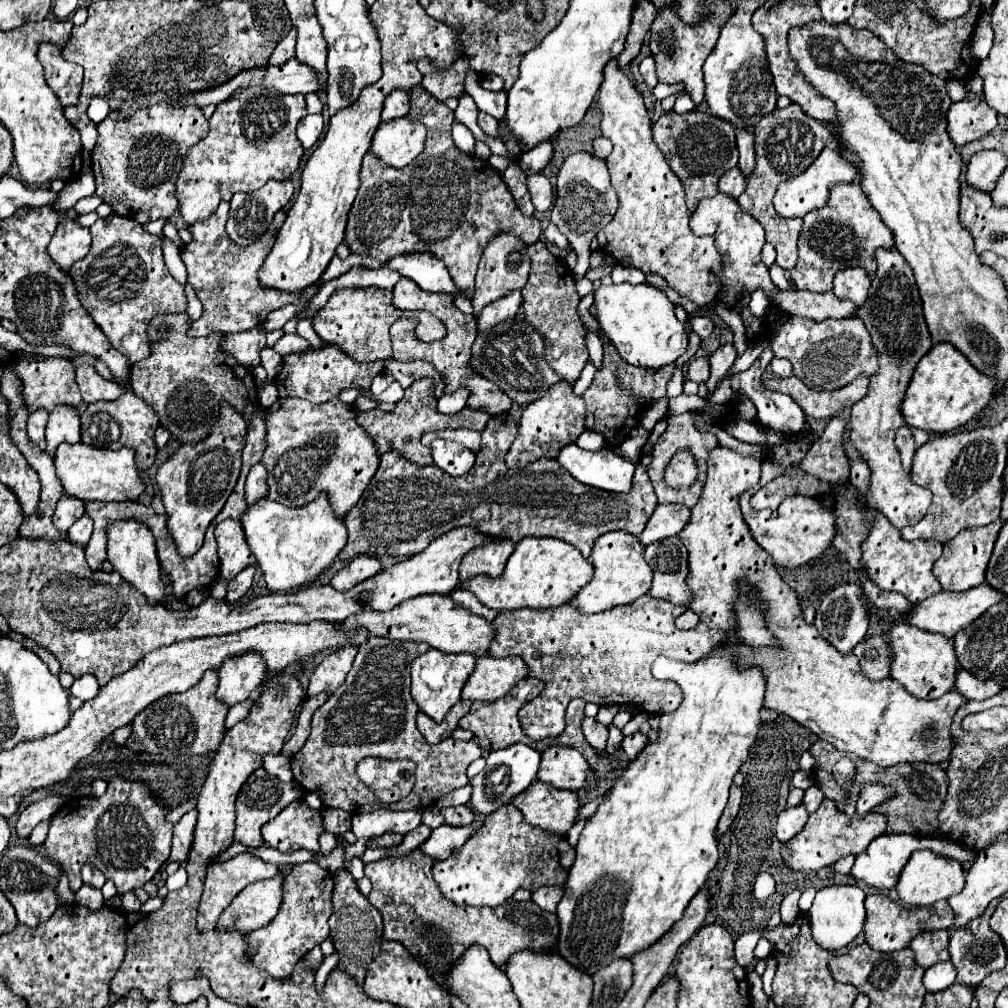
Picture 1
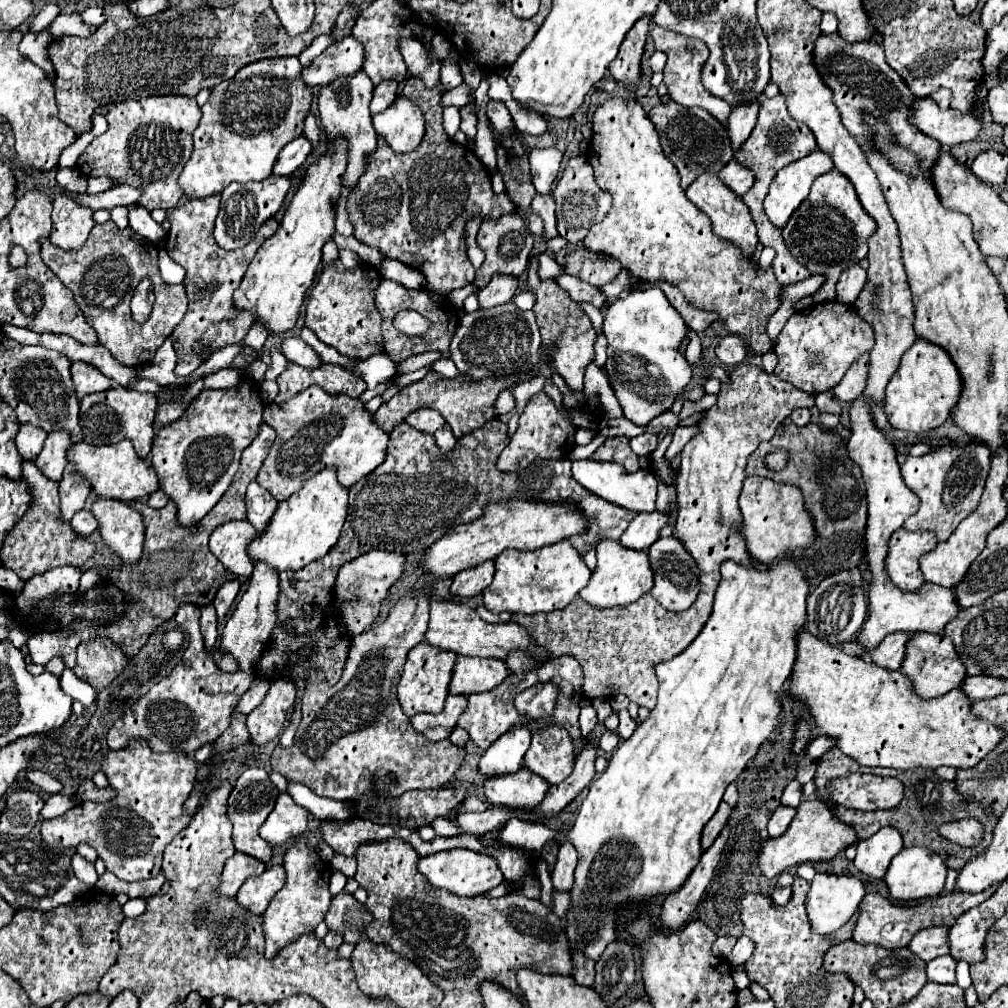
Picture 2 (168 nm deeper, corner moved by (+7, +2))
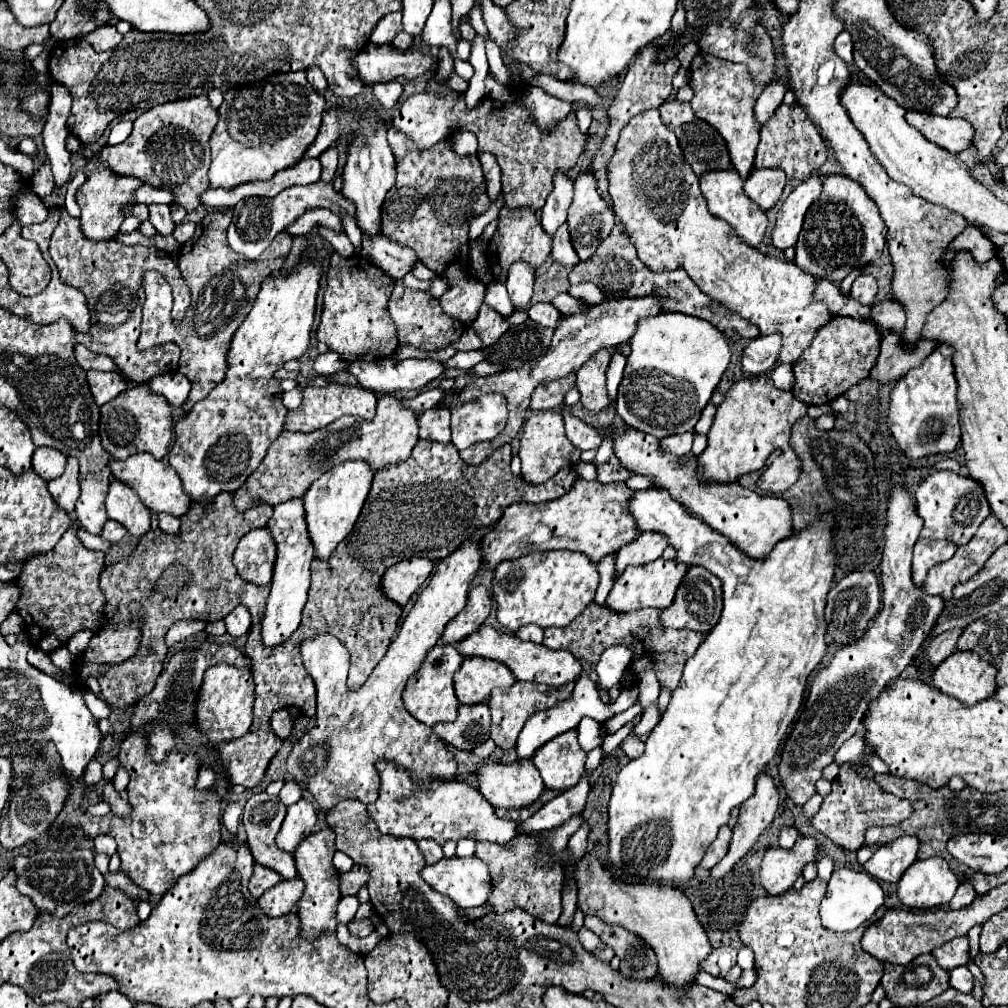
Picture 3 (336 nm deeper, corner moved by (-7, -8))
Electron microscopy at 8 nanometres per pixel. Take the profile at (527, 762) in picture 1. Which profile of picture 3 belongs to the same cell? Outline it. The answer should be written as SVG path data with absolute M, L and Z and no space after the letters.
M580 678L580 680L576 682L576 686L574 686L574 692L572 692L570 698L562 700L562 702L556 704L554 708L548 708L548 710L544 710L544 712L536 712L536 714L532 714L532 716L526 720L526 724L524 724L522 732L520 732L518 744L516 744L518 758L532 758L534 752L536 752L542 744L546 744L548 740L552 740L552 738L558 736L558 734L564 734L564 732L568 732L568 730L574 730L584 716L594 718L594 720L598 720L598 722L604 722L604 720L608 720L612 714L618 714L627 710L637 702L638 694L639 691L636 685L624 688L615 703L608 706L608 704L602 704L602 700L598 698L596 682L590 680L590 678Z

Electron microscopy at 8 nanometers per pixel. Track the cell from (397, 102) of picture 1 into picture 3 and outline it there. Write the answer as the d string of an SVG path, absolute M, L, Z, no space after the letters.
M396 80L372 84L372 94L384 108L394 108L394 104L398 102L398 98L402 94L402 86Z

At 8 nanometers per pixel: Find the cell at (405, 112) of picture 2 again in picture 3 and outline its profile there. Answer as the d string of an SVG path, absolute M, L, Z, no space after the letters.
M426 90L414 94L394 110L392 124L408 138L412 138L420 150L450 138L458 130L474 132L478 136L478 152L494 154L498 166L502 168L504 202L510 208L530 206L532 210L540 210L552 192L554 174L558 170L564 174L572 170L588 142L588 134L580 132L574 114L568 114L552 130L544 132L536 126L532 114L522 104L484 96L474 110L468 110L464 92L448 92L440 96Z

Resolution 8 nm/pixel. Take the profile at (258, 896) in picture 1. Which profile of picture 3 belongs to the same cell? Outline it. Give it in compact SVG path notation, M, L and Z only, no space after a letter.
M300 878L282 880L280 884L270 888L268 892L264 892L258 898L258 904L260 904L262 912L268 916L288 914L296 906L296 902L300 900L302 892L304 892L304 882Z

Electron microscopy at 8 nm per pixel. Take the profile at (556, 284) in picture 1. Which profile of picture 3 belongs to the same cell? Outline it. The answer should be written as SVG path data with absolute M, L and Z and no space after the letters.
M600 350L588 364L584 364L576 374L576 386L580 390L580 402L584 408L592 412L600 412L610 406L608 390L606 390L606 368L610 362L610 352Z

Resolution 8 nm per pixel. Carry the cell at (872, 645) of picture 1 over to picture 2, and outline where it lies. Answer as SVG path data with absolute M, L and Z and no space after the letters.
M894 632L890 636L886 636L880 646L872 648L872 650L864 650L864 658L868 658L870 662L874 662L880 668L886 670L898 670L904 658L904 644L906 638L910 638L910 634L906 632Z

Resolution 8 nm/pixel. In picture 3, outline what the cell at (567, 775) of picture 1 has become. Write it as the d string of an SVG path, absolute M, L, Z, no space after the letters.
M568 730L540 746L532 762L548 788L568 790L576 786L586 762L586 754L578 744L578 730Z

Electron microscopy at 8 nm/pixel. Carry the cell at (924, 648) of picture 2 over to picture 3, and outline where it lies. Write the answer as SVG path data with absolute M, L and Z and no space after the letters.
M954 652L952 656L948 656L942 664L936 666L934 674L932 674L932 686L936 690L940 690L942 694L954 696L964 704L976 704L982 702L986 698L990 698L996 692L996 674L998 668L994 664L988 664L986 660L982 660L976 652Z

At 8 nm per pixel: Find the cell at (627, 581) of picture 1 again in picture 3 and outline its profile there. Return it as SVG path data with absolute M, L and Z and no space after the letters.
M654 560L646 566L628 566L624 570L624 574L614 582L606 606L612 608L614 612L632 612L632 610L640 610L640 608L656 608L656 610L664 610L674 602L676 590L682 582L682 578L688 572L688 564L680 564L676 560Z

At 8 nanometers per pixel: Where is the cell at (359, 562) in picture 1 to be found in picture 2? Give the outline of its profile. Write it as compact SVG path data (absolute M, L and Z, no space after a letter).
M370 550L368 554L362 554L350 562L346 562L336 578L334 584L334 594L340 600L352 600L354 596L358 598L358 604L346 604L342 610L342 622L348 630L350 636L356 636L374 622L374 618L380 612L380 600L386 596L388 588L398 580L398 576L404 570L404 556L402 554L392 554L384 550Z

